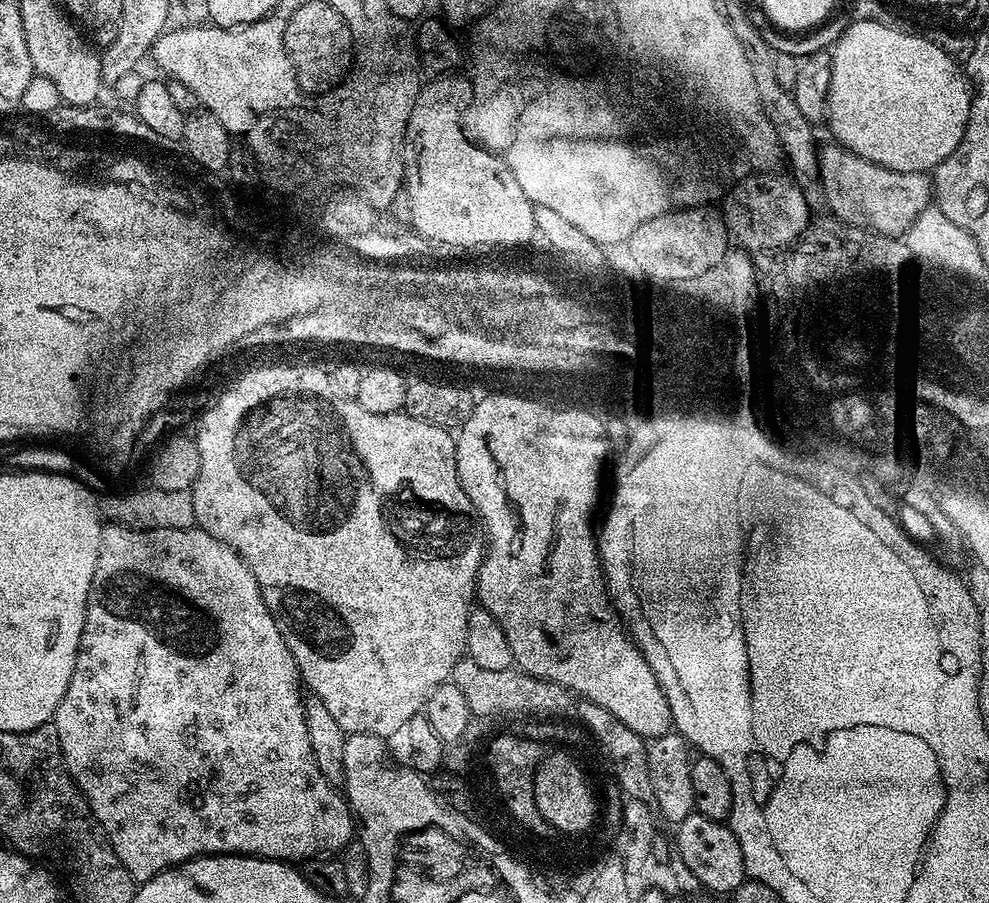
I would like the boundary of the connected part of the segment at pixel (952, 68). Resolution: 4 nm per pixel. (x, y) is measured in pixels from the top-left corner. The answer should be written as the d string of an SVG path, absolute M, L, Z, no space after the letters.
M853 19L848 25L848 29L837 38L832 53L832 93L829 96L829 108L826 124L832 127L835 143L844 148L848 148L874 162L878 166L886 166L890 170L899 172L918 172L927 173L935 169L936 165L941 164L943 160L950 155L952 151L960 145L960 139L964 136L964 131L970 118L972 109L972 93L969 77L953 53L948 52L935 39L919 32L905 32L903 28L895 26L882 26L882 22L870 22L869 20Z

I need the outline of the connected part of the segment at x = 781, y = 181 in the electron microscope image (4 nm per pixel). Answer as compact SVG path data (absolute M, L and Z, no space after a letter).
M764 170L731 185L723 201L722 219L741 249L752 254L768 252L771 248L784 250L795 245L792 243L803 234L808 224L808 200L795 184L797 181L788 176L779 176L776 170Z

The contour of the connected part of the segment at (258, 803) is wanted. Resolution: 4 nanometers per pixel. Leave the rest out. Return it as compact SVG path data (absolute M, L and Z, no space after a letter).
M109 523L101 531L98 546L98 562L94 566L94 578L88 591L86 614L82 626L82 638L78 646L78 654L74 662L74 674L70 674L70 686L66 686L66 694L58 706L54 717L60 753L64 755L64 764L72 775L72 781L84 795L84 800L90 806L94 818L102 826L114 854L126 866L133 880L143 882L154 878L159 872L174 868L178 864L185 864L187 860L196 860L199 856L257 856L262 860L282 860L285 862L307 862L317 858L332 858L343 853L344 849L354 840L354 817L352 809L348 807L347 799L333 785L328 783L318 770L314 754L310 750L310 738L306 734L306 718L304 717L304 696L302 695L302 681L300 671L258 590L258 582L254 582L254 574L246 566L244 559L226 542L218 542L208 532L203 532L198 526L190 528L145 528L143 530L127 524Z

